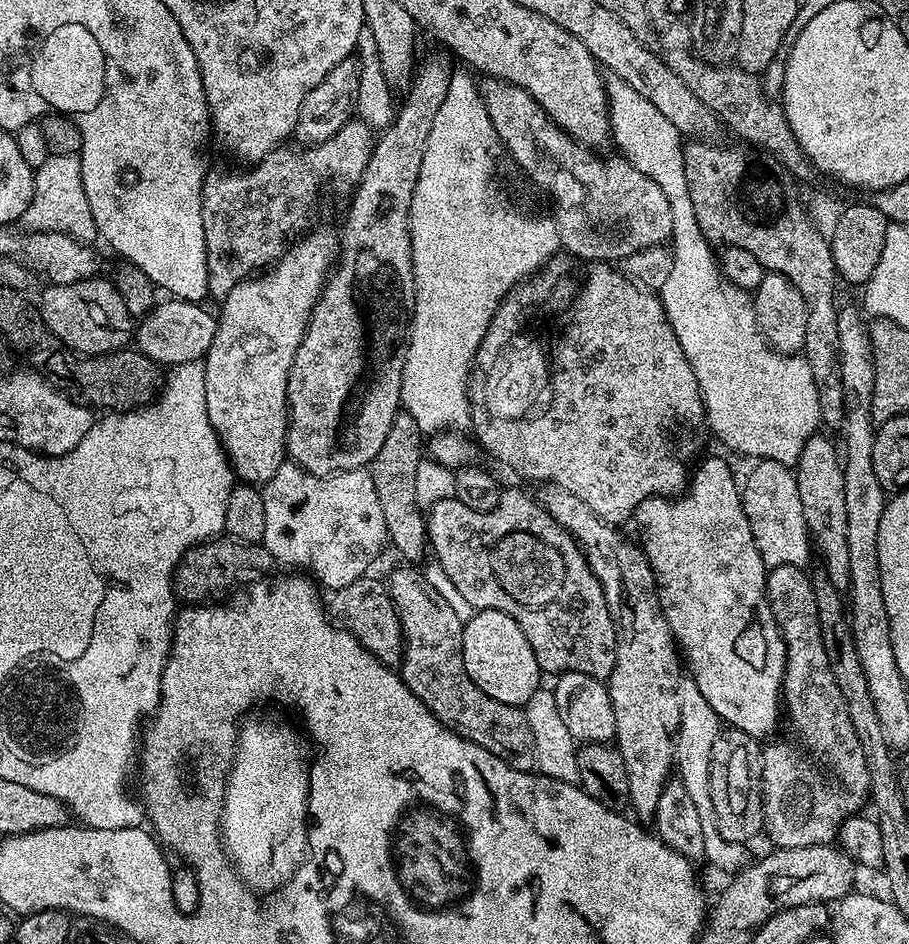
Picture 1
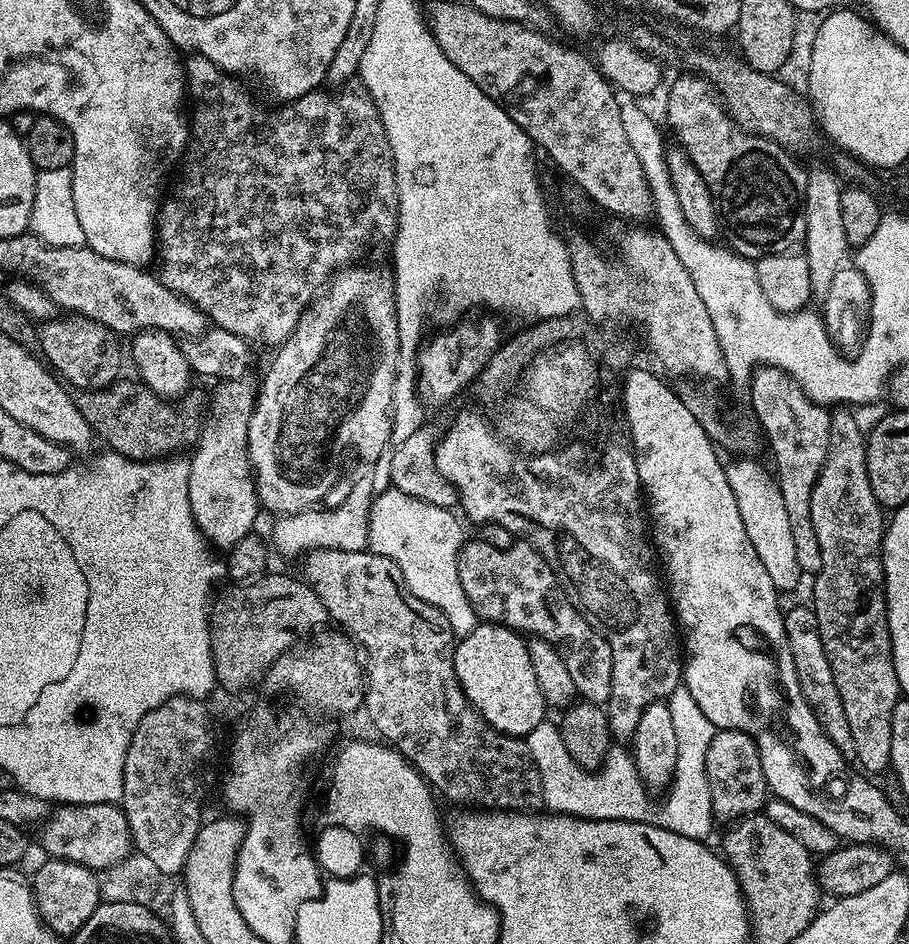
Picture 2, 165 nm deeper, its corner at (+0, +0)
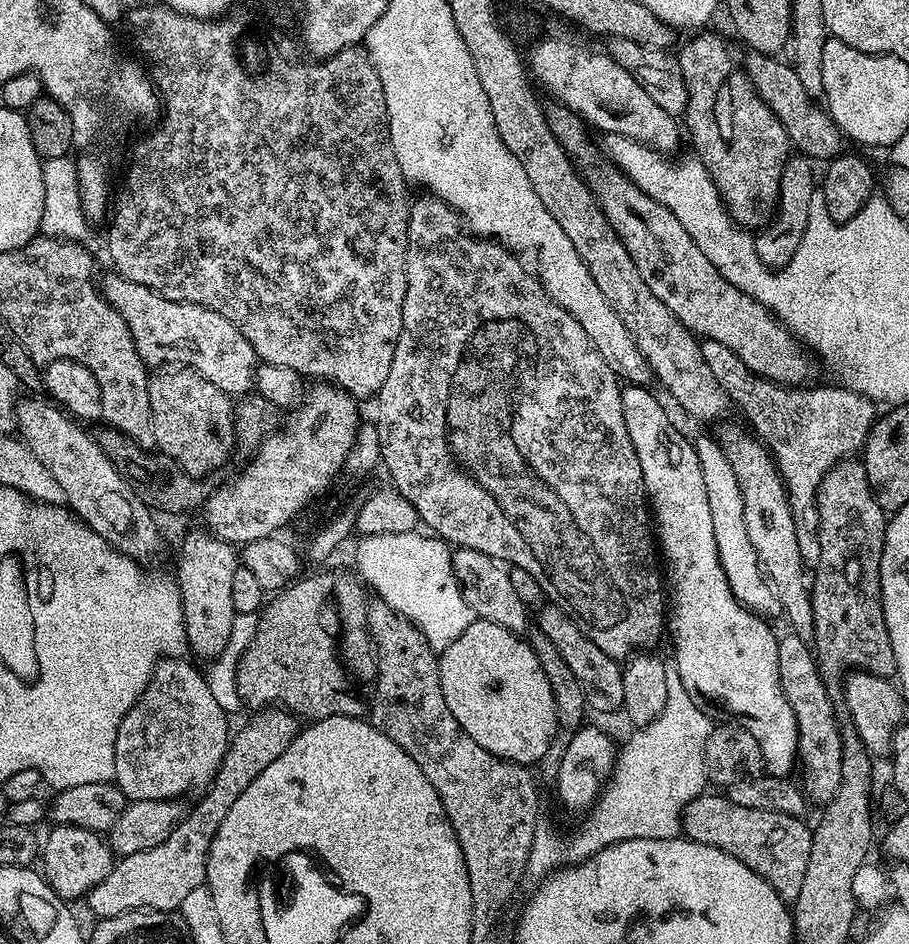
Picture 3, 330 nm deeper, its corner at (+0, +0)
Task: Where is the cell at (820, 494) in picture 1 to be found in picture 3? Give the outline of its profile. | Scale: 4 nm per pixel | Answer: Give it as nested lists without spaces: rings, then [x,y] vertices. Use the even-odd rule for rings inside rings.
[[[701,339],[699,341],[702,350],[702,358],[706,358],[706,366],[714,370],[714,378],[726,390],[729,401],[736,404],[744,411],[744,416],[749,420],[751,431],[768,446],[776,467],[780,469],[780,477],[784,480],[784,486],[788,489],[788,501],[790,510],[794,514],[794,530],[798,534],[798,550],[802,554],[802,562],[805,569],[814,570],[818,566],[818,558],[822,554],[822,542],[820,541],[820,519],[818,518],[818,505],[816,496],[824,475],[837,463],[847,460],[853,454],[859,453],[872,433],[872,426],[878,419],[877,405],[867,400],[862,394],[858,394],[849,388],[831,386],[832,388],[812,388],[813,386],[785,386],[776,384],[772,380],[765,380],[763,376],[756,376],[722,342]]]

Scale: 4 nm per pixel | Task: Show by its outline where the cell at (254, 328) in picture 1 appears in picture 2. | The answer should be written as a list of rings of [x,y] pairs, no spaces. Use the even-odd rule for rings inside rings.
[[[247,379],[225,380],[210,396],[212,424],[199,429],[196,453],[188,466],[188,493],[194,522],[213,549],[233,548],[242,538],[253,535],[256,515],[262,512],[256,493],[256,477],[248,460],[248,427],[256,409],[257,393]]]

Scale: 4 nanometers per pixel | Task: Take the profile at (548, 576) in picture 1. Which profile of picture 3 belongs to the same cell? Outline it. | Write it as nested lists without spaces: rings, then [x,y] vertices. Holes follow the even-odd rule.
[[[544,606],[539,609],[540,624],[538,630],[554,642],[554,647],[562,658],[566,658],[566,666],[574,670],[574,678],[578,678],[584,683],[585,689],[590,693],[586,704],[589,709],[596,712],[617,712],[624,707],[624,673],[621,665],[607,656],[584,632],[583,628],[561,608],[555,606]]]

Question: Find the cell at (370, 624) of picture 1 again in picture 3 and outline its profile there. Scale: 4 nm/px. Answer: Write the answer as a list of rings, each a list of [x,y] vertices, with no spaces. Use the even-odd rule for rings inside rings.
[[[264,710],[253,716],[256,717],[237,736],[235,733],[229,739],[222,766],[203,793],[204,800],[198,801],[196,809],[185,815],[174,834],[150,850],[119,857],[110,874],[89,890],[86,903],[96,918],[122,916],[141,910],[176,912],[191,892],[205,887],[210,842],[214,842],[218,826],[222,826],[230,806],[234,806],[235,800],[246,791],[246,786],[250,786],[250,782],[254,782],[254,778],[258,778],[258,774],[262,774],[262,770],[266,770],[266,766],[270,766],[286,746],[290,746],[298,731],[297,717],[290,712]]]

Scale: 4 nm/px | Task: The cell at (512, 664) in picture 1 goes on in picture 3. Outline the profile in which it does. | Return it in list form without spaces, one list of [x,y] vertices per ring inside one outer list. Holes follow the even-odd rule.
[[[476,618],[473,619],[470,626],[466,626],[466,630],[462,630],[462,634],[458,634],[458,638],[454,638],[454,642],[450,642],[450,646],[446,646],[444,652],[439,653],[438,659],[440,662],[442,694],[446,698],[446,706],[450,706],[450,714],[454,714],[454,718],[458,718],[458,726],[462,726],[462,730],[466,730],[466,734],[470,734],[470,738],[474,738],[474,742],[478,742],[478,746],[482,746],[482,750],[490,750],[490,754],[494,754],[498,758],[509,760],[515,764],[536,766],[536,763],[551,750],[552,743],[556,740],[558,717],[554,694],[550,690],[550,682],[546,682],[546,674],[542,670],[542,665],[538,662],[532,645],[528,643],[527,639],[521,638],[517,633],[506,630],[494,622],[486,622],[485,620]]]

